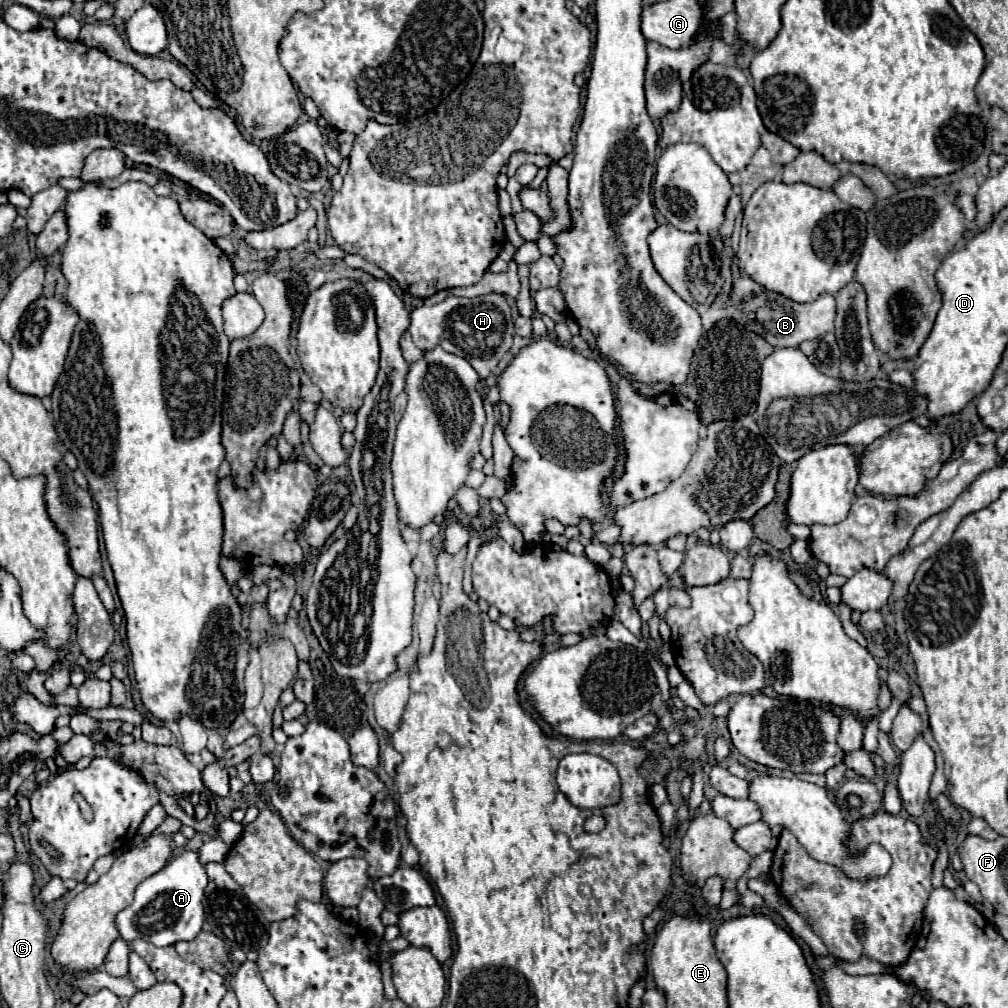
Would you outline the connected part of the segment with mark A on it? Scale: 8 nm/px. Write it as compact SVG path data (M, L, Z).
M184 851L182 855L174 857L162 871L158 871L156 875L148 877L142 885L138 885L134 903L116 915L122 939L130 943L142 937L154 943L156 947L196 939L204 925L202 897L208 881L210 879L206 875L206 865L200 861L198 851Z

